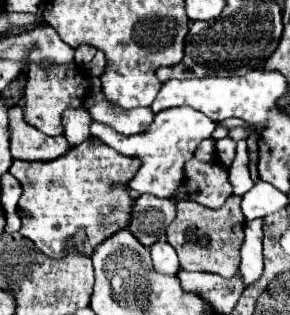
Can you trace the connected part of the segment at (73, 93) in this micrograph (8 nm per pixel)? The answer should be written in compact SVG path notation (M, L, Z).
M29 64L29 68L27 68L27 84L25 84L25 92L23 92L25 120L31 126L35 126L41 132L45 132L47 136L59 136L59 134L63 134L61 116L67 110L67 106L69 108L77 108L77 106L83 106L85 100L87 100L89 92L83 86L83 76L87 78L87 70L83 72L83 68L81 68L81 80L79 80L79 68L77 68L77 64L47 66L47 70L43 66Z

